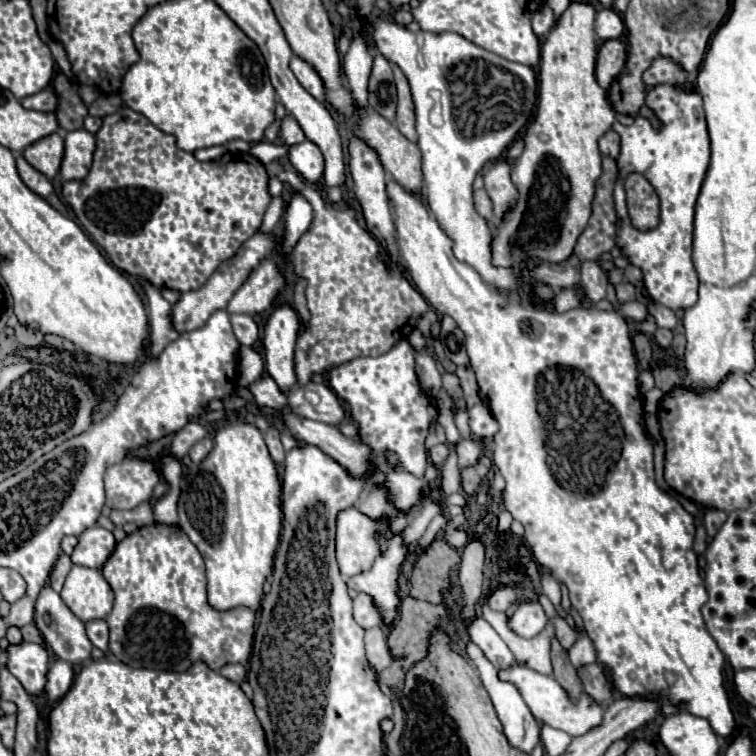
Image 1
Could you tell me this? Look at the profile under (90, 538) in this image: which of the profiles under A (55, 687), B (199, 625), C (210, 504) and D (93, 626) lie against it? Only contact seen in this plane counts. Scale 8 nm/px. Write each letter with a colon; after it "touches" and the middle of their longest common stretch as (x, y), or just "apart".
A: apart
B: touches (109, 556)
C: apart
D: apart

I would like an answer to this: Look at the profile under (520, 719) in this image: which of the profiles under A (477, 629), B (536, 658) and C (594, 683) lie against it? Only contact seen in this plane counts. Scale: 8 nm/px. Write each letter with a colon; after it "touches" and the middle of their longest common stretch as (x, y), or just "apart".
A: touches (485, 655)
B: apart
C: apart

